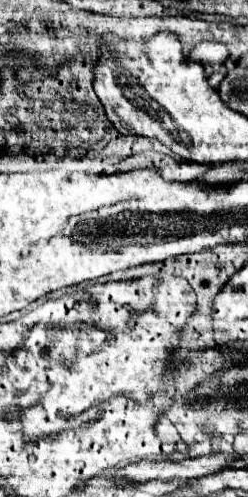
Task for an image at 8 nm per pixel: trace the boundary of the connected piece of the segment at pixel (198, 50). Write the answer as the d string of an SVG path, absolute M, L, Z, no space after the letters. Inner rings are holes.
M202 42L190 52L190 60L198 60L200 64L204 64L204 72L206 76L210 76L220 70L222 64L228 60L228 50L222 44Z

